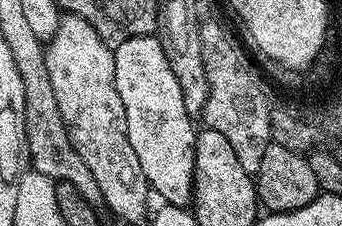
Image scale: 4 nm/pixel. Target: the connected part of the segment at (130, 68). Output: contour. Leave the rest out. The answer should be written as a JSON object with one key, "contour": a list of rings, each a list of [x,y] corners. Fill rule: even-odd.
{"contour":[[[156,34],[131,37],[116,44],[113,56],[115,89],[119,89],[119,97],[125,106],[127,137],[131,141],[131,149],[135,149],[135,157],[139,157],[145,182],[156,194],[158,191],[162,195],[165,203],[176,207],[189,207],[193,197],[197,131],[195,126],[193,127],[194,120],[187,113],[187,105],[183,105],[183,89],[179,89],[179,80],[175,77],[175,69],[171,69],[169,53],[164,42]]]}

